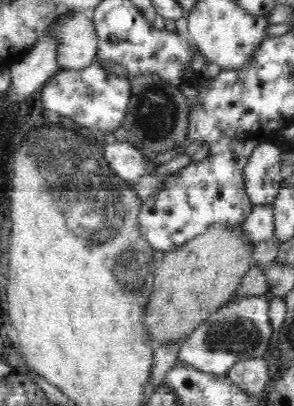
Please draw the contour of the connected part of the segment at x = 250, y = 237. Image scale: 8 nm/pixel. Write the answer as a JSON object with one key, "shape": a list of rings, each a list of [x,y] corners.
{"shape":[[[262,203],[251,208],[251,214],[247,216],[242,225],[245,240],[255,247],[260,242],[270,240],[274,231],[273,204]]]}

